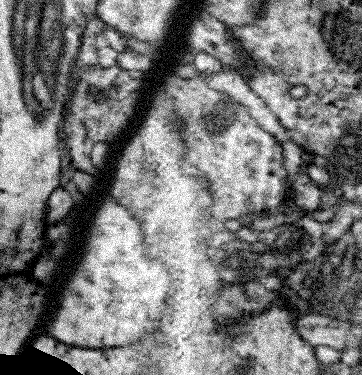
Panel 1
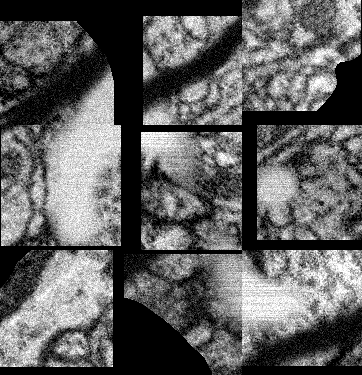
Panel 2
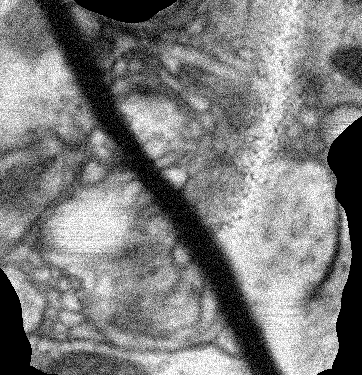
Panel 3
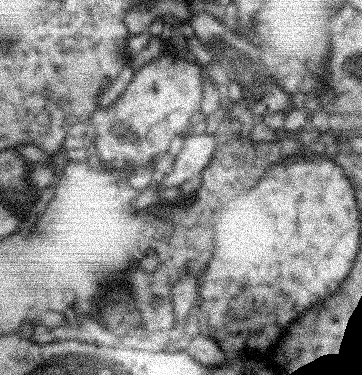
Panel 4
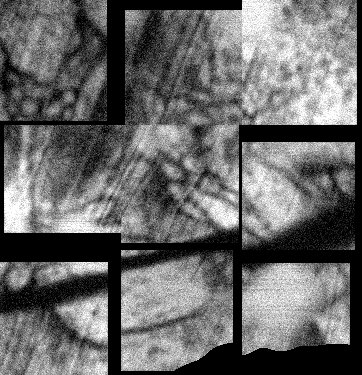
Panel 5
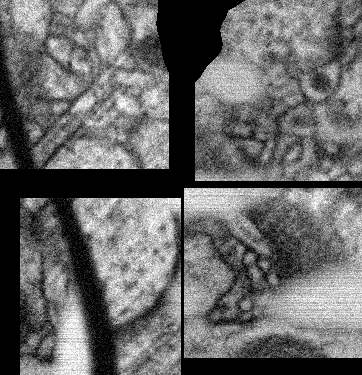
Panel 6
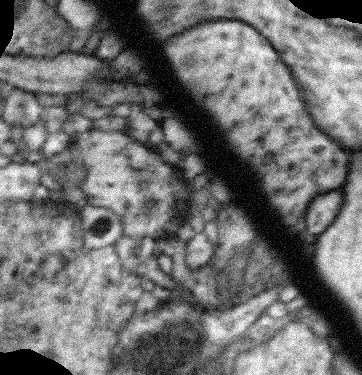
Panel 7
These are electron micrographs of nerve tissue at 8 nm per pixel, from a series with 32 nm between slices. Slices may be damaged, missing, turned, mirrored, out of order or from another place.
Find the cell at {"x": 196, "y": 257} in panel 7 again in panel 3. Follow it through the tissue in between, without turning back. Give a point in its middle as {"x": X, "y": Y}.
{"x": 131, "y": 190}

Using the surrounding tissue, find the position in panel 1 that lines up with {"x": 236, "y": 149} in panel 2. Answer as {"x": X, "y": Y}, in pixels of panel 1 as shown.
{"x": 267, "y": 219}

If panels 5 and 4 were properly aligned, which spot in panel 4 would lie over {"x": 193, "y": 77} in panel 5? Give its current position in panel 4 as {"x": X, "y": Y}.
{"x": 41, "y": 167}

